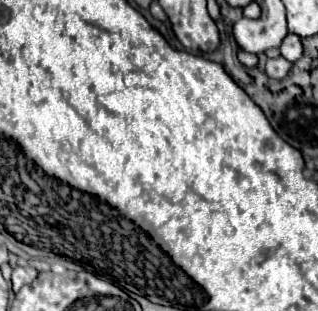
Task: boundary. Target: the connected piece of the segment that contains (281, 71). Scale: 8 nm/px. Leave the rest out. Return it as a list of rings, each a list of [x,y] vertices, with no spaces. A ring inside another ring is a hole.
[[[279,56],[279,58],[275,58],[275,60],[267,60],[267,64],[265,64],[265,74],[267,74],[269,78],[281,80],[281,78],[287,76],[289,68],[291,68],[291,62],[287,62],[283,56]]]

